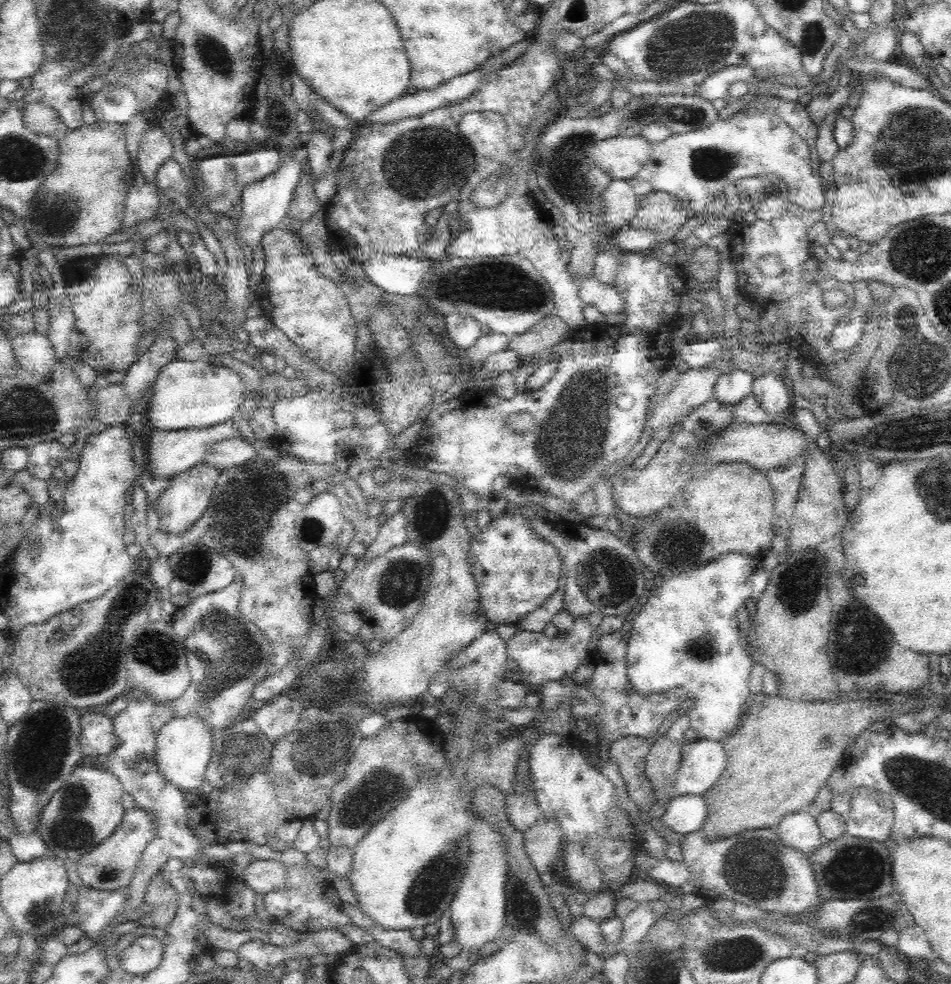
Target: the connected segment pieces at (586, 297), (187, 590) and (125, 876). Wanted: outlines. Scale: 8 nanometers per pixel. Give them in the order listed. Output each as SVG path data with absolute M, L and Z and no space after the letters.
M590 276L586 280L576 280L578 287L580 287L580 298L584 300L584 303L588 306L595 306L597 310L602 314L623 314L624 310L624 295L614 285L602 284L596 280L595 276Z
M185 541L181 548L167 559L173 572L173 579L169 586L170 601L176 607L188 606L198 596L226 588L238 574L234 565L222 553L200 543L190 545Z
M134 807L125 814L120 827L107 840L100 842L77 861L80 880L85 887L98 891L120 891L126 889L132 881L134 872L144 850L154 838L154 821L146 812Z

